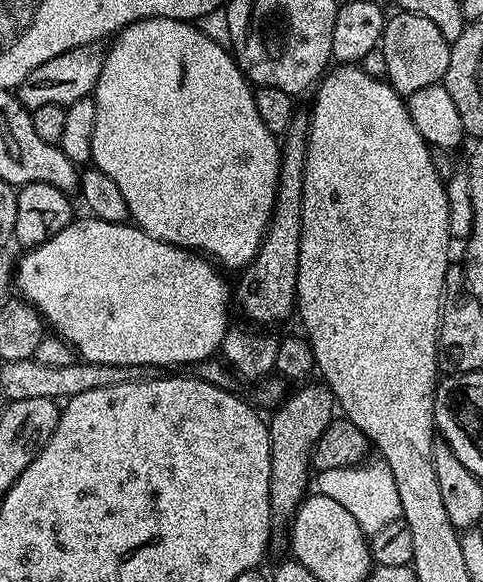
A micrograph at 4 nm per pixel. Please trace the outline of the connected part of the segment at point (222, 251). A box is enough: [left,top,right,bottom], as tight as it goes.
[90,18,282,271]

